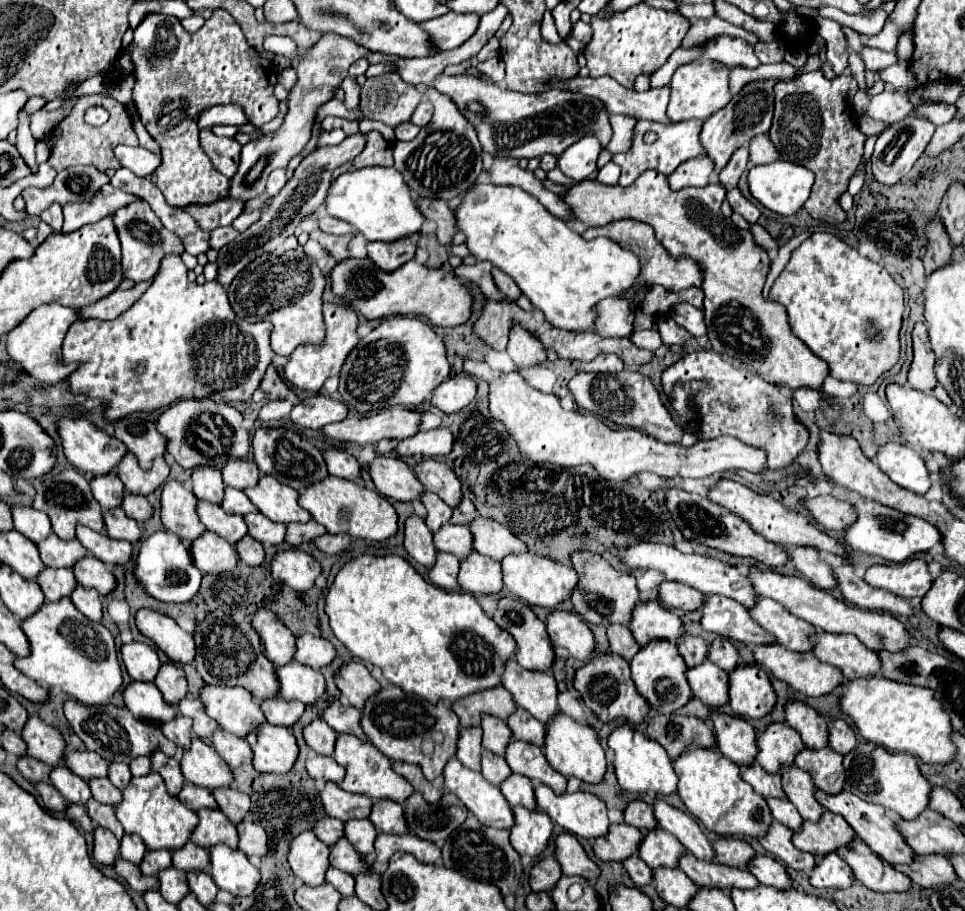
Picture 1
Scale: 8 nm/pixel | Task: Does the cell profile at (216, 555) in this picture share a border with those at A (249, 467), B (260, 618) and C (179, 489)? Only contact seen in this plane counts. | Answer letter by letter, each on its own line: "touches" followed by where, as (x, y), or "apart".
A: apart
B: apart
C: touches (197, 536)

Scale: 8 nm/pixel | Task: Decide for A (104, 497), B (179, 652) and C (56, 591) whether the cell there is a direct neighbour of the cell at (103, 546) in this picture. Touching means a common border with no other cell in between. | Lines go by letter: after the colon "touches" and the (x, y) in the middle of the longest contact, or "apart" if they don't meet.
A: apart
B: apart
C: apart

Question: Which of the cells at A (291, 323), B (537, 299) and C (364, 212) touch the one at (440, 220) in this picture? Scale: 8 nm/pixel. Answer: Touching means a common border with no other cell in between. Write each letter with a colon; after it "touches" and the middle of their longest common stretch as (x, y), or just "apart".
A: apart
B: touches (456, 219)
C: touches (421, 211)

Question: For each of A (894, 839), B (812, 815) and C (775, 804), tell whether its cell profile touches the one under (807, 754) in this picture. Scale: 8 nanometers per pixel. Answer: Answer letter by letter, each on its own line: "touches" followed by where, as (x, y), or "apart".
A: touches (828, 792)
B: touches (806, 772)
C: apart

